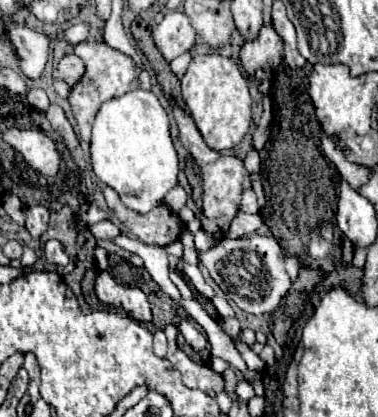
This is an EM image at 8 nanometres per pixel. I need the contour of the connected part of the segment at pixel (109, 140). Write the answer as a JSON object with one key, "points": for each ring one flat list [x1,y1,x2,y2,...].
{"points":[[142,88,110,98,100,106,94,120,90,140,94,174,112,186,128,208,140,214,162,202,166,192,178,182,178,156,168,126,168,114,156,94]]}

